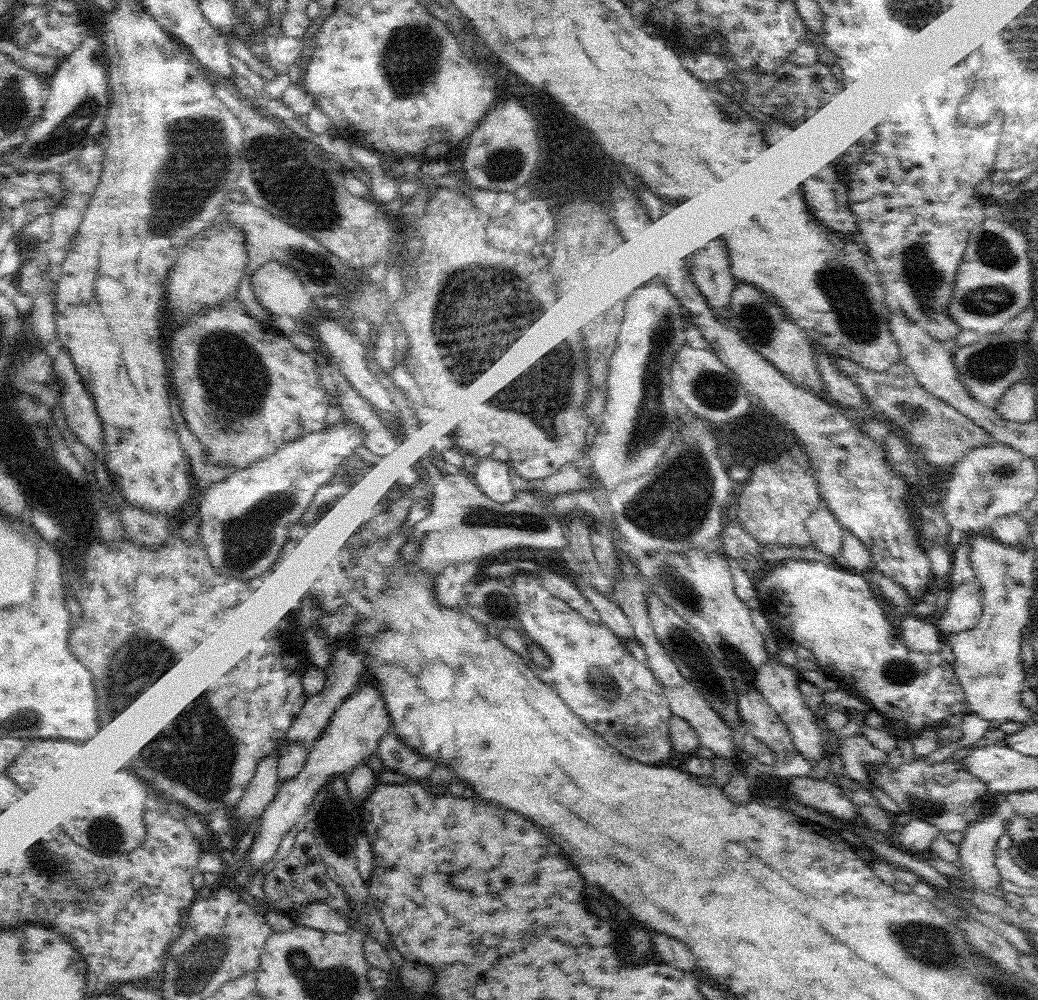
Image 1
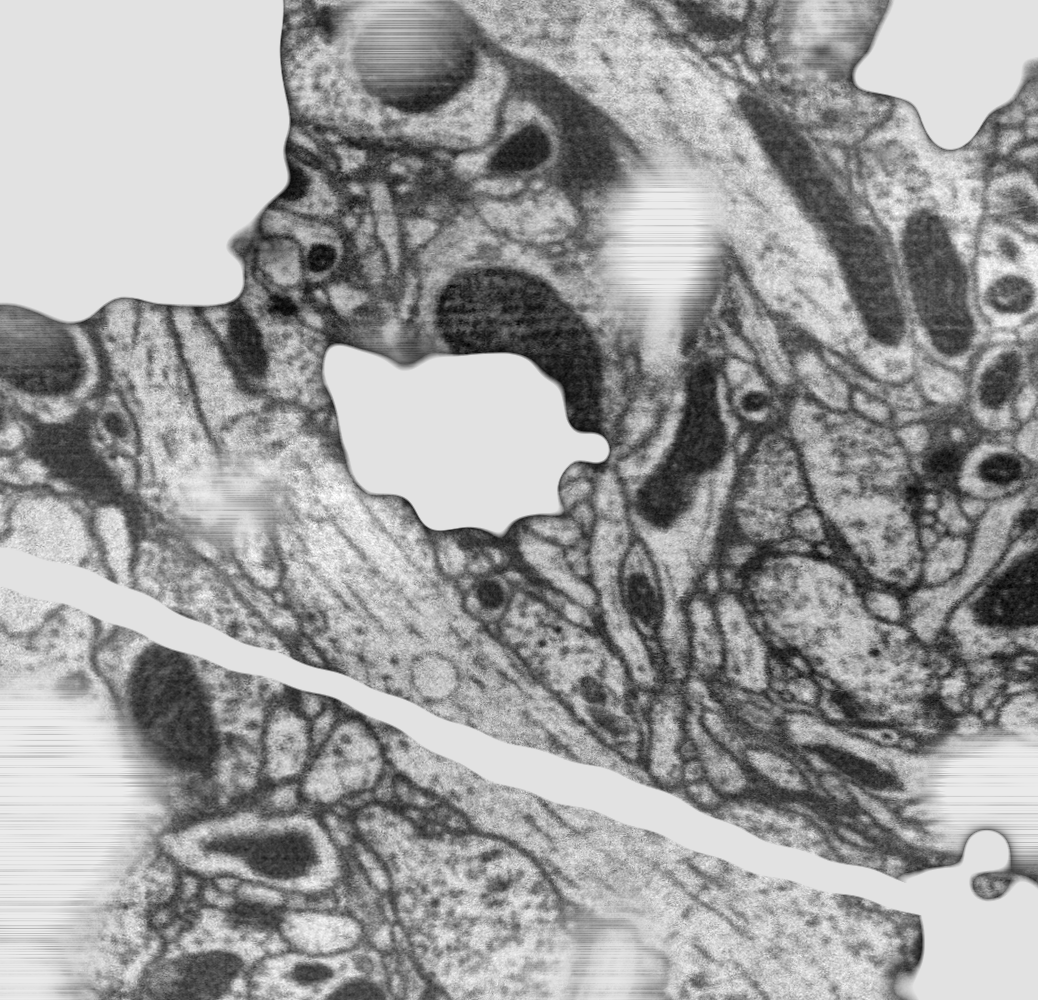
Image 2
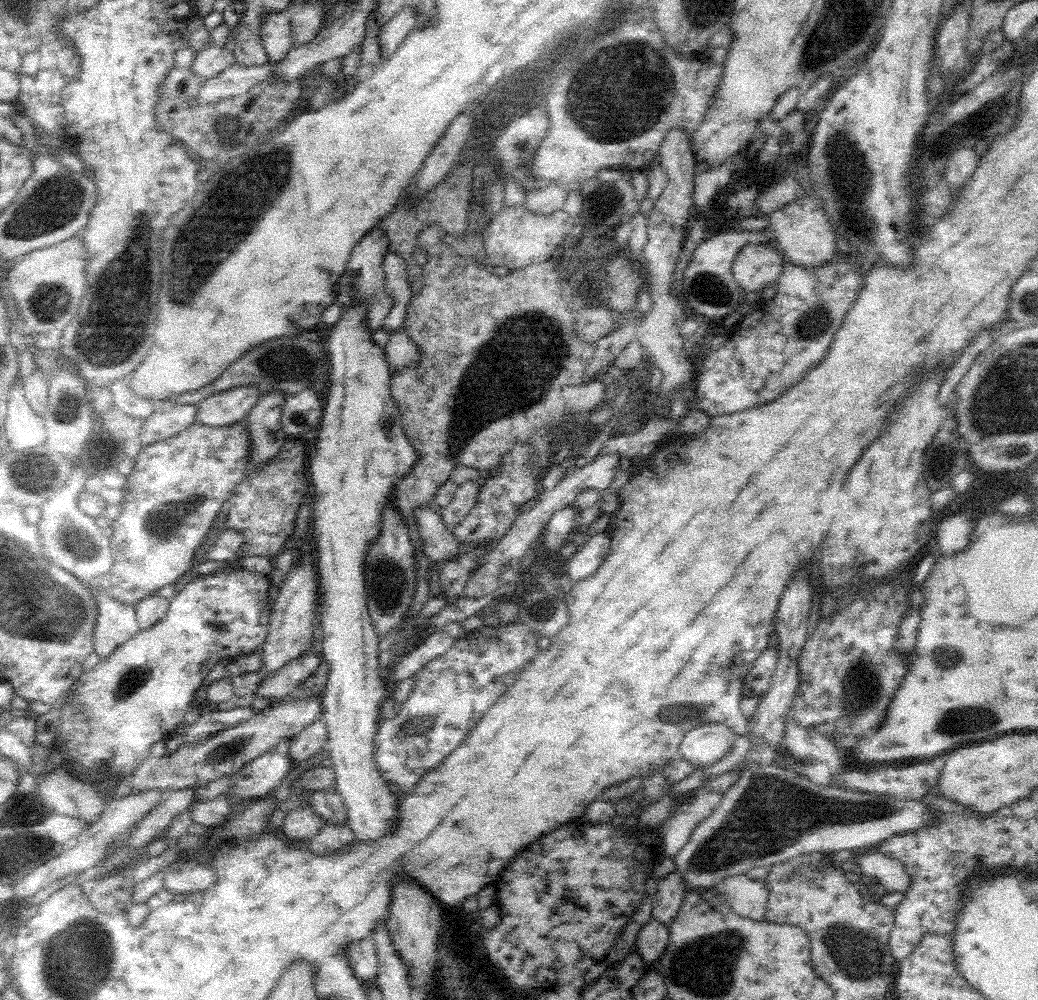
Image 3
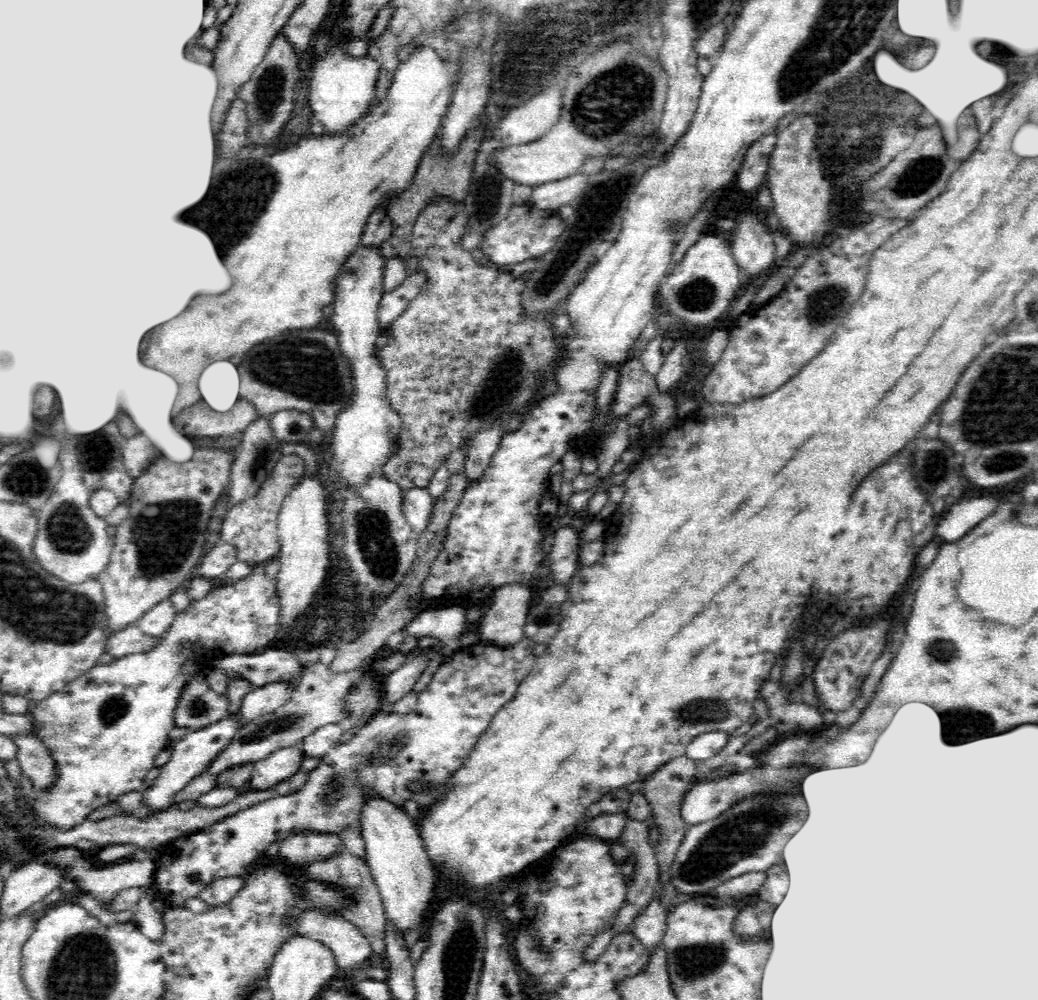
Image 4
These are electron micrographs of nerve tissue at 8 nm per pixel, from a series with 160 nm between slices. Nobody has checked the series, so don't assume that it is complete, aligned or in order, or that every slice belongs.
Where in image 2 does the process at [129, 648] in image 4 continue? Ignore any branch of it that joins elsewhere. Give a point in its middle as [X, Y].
[925, 610]

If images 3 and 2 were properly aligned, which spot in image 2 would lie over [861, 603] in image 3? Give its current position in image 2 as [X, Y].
[186, 579]

